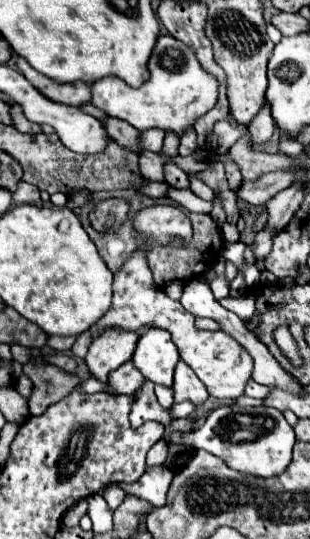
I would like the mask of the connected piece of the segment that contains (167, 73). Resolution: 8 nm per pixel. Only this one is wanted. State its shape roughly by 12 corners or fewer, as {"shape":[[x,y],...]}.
{"shape":[[160,36],[150,80],[92,84],[92,104],[182,136],[218,102],[196,54]]}

